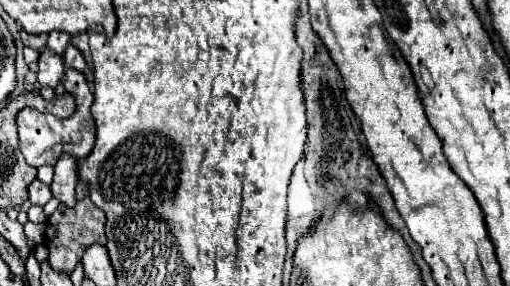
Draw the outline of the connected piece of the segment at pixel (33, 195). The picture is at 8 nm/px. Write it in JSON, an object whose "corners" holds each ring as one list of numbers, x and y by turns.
{"corners":[[34,180,34,182,30,184,28,192,30,192,30,202,32,202,32,204,44,206,44,204,52,198,50,184,44,184,44,182,40,182,40,180]]}

